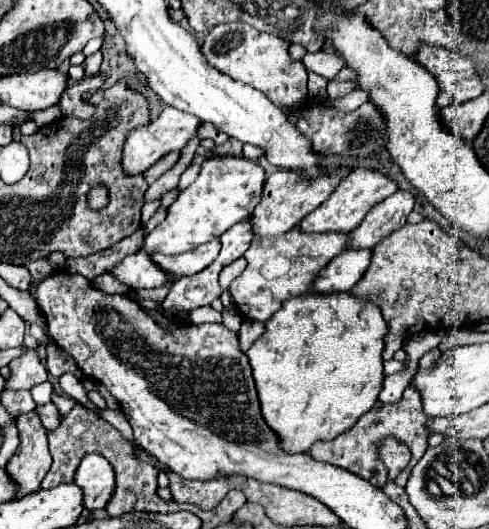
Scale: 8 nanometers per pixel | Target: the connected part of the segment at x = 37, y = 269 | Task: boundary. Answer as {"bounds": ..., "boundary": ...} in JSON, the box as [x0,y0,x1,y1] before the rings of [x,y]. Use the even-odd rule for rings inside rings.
{"bounds":[27,260,53,298],"boundary":[[[37,260],[37,262],[31,262],[27,268],[29,268],[29,272],[31,272],[29,294],[31,294],[31,298],[35,298],[35,288],[37,288],[37,284],[41,282],[41,278],[51,276],[51,274],[53,274],[53,268],[51,268],[51,264],[49,264],[47,260]]]}

